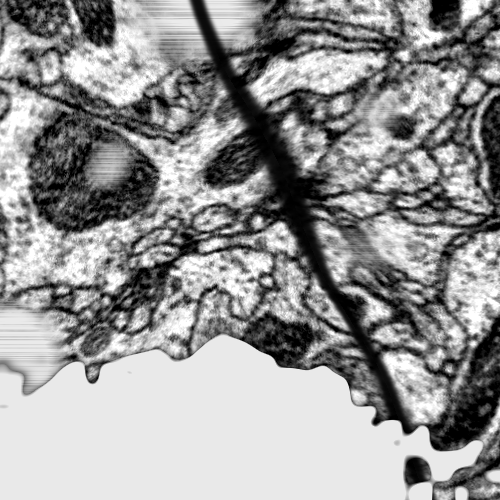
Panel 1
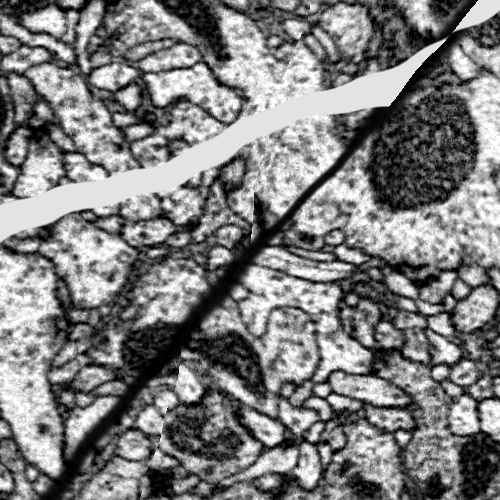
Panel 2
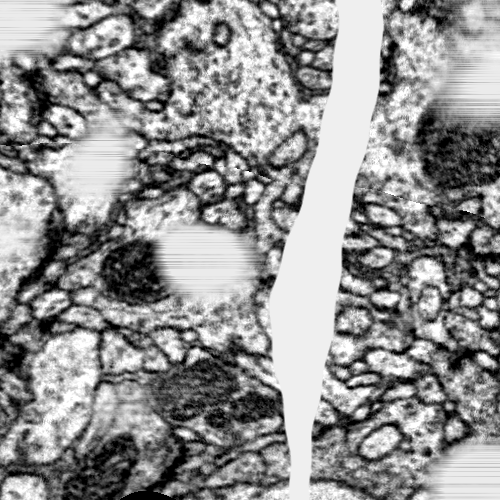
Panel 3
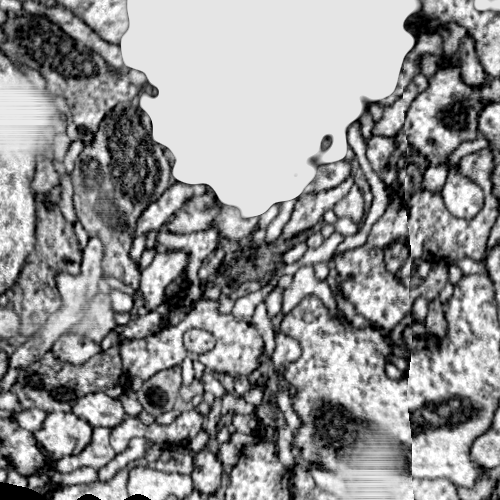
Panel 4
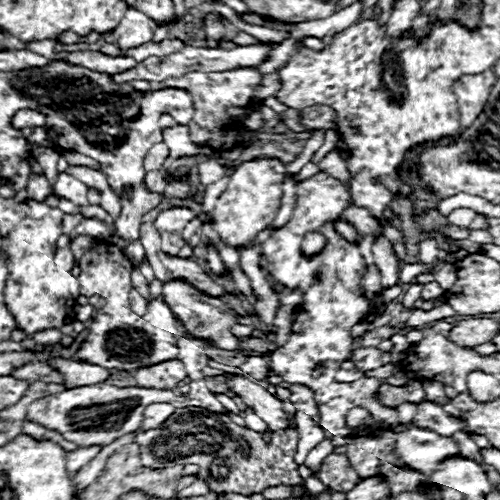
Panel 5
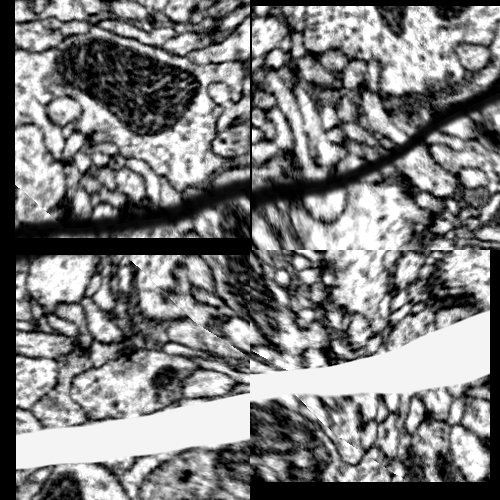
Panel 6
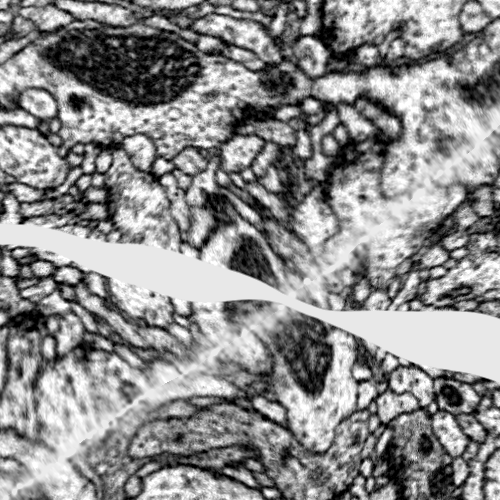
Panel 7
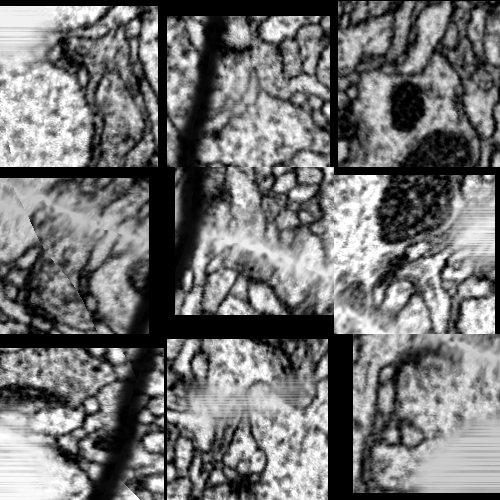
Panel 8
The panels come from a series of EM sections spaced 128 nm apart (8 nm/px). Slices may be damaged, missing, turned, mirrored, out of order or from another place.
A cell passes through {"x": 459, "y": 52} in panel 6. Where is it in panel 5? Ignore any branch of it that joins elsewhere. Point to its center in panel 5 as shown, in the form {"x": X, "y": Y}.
{"x": 472, "y": 94}

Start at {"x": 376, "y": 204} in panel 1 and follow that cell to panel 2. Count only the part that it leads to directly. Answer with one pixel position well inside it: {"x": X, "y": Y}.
{"x": 142, "y": 234}

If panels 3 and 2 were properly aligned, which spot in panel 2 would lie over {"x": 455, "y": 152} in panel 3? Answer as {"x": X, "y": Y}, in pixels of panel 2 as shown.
{"x": 418, "y": 158}

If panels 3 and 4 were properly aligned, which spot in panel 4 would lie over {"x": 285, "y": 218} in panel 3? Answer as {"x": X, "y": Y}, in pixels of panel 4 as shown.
{"x": 292, "y": 259}

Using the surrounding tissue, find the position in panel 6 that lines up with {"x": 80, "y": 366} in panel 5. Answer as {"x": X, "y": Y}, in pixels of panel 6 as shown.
{"x": 117, "y": 334}

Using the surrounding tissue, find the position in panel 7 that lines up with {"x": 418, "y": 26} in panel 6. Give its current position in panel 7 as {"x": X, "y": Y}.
{"x": 435, "y": 3}

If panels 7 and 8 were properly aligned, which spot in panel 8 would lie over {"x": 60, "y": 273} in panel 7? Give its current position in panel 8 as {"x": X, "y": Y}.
{"x": 231, "y": 58}

